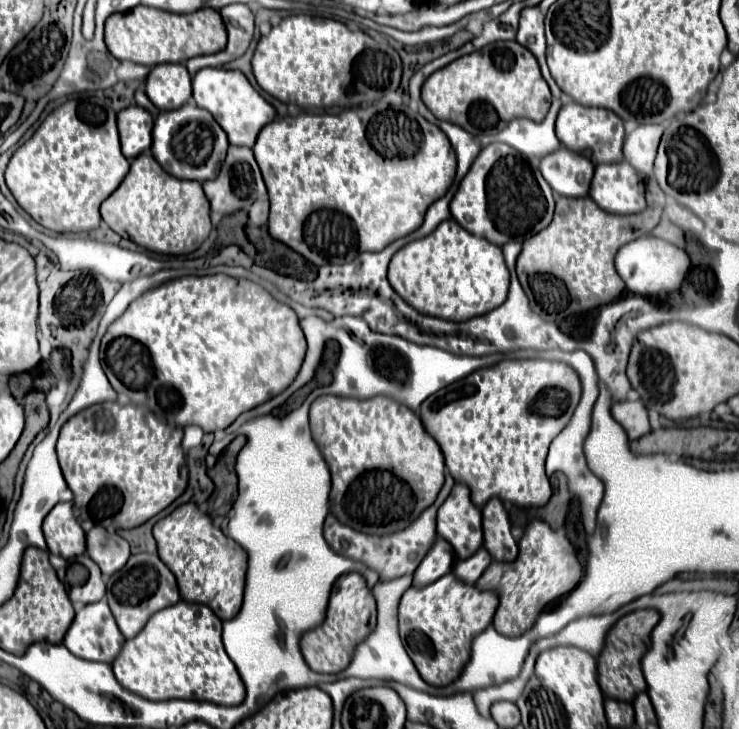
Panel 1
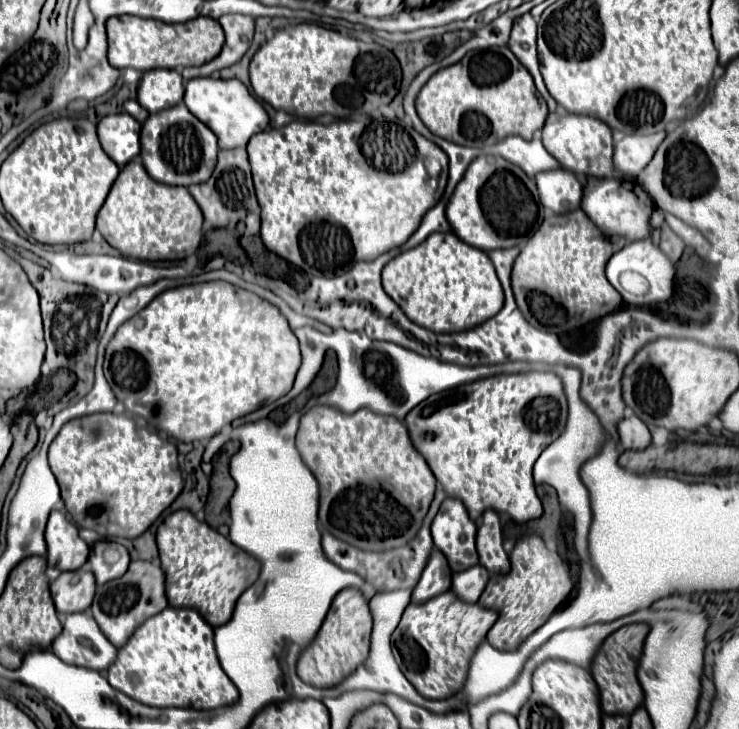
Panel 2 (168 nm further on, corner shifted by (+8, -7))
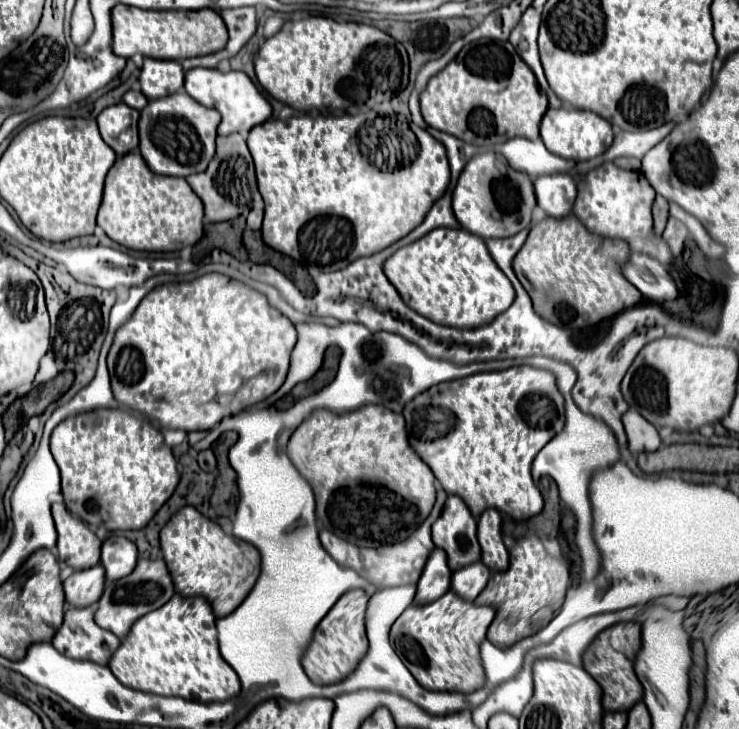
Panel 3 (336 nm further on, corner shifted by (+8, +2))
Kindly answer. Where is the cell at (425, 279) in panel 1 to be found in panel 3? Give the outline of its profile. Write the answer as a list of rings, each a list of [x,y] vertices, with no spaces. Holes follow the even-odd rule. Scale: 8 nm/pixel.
[[[439,227],[419,241],[401,247],[385,261],[385,275],[403,301],[419,315],[447,327],[481,327],[491,323],[515,299],[515,289],[497,267],[481,237],[465,229]]]

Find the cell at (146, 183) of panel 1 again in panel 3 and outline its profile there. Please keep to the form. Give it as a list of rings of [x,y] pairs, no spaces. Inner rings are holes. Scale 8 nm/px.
[[[139,151],[115,161],[105,179],[97,225],[119,245],[135,251],[179,251],[203,235],[203,203],[181,177],[153,173]]]

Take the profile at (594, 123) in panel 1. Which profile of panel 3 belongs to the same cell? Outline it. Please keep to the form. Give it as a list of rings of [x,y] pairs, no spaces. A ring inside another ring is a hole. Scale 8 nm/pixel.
[[[549,109],[541,121],[541,139],[545,147],[563,157],[563,159],[573,159],[573,161],[587,161],[593,159],[601,153],[605,153],[611,147],[613,141],[613,131],[609,121],[603,117],[591,113],[591,111],[579,111],[579,109]]]

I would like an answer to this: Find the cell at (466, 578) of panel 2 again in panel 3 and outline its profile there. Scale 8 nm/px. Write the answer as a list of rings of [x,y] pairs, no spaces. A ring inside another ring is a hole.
[[[481,561],[467,565],[453,573],[451,591],[455,591],[465,601],[475,601],[475,597],[485,589],[489,575],[489,569]]]

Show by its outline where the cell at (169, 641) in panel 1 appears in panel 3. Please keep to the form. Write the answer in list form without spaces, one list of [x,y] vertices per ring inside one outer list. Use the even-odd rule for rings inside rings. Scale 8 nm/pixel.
[[[173,595],[163,607],[137,619],[109,661],[113,675],[131,689],[175,695],[191,701],[227,701],[237,697],[241,681],[217,649],[213,609],[203,597]]]

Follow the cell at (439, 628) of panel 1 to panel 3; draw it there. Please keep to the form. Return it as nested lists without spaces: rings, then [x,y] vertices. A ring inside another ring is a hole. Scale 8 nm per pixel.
[[[447,591],[435,603],[411,605],[391,627],[393,649],[411,671],[417,683],[429,691],[473,693],[485,685],[485,671],[479,657],[479,645],[493,621],[491,607],[467,603],[453,591]]]

